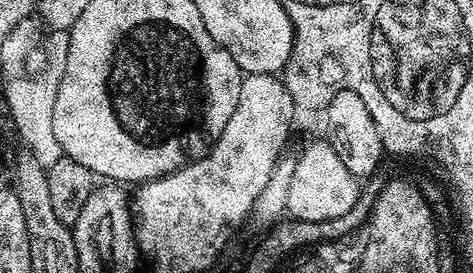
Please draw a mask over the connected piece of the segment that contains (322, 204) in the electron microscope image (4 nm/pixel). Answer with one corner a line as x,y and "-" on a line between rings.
328,139
313,140
301,153
296,153
295,174
288,187
286,213
292,219
303,222
325,222
331,218
342,217
347,210
355,206
362,185
347,165
341,161
339,154
329,145

